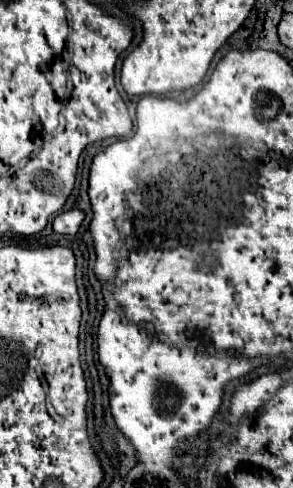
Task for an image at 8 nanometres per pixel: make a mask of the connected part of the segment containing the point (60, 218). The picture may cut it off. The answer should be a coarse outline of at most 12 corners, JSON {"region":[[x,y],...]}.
{"region":[[78,208],[54,218],[54,232],[76,234],[84,212]]}

